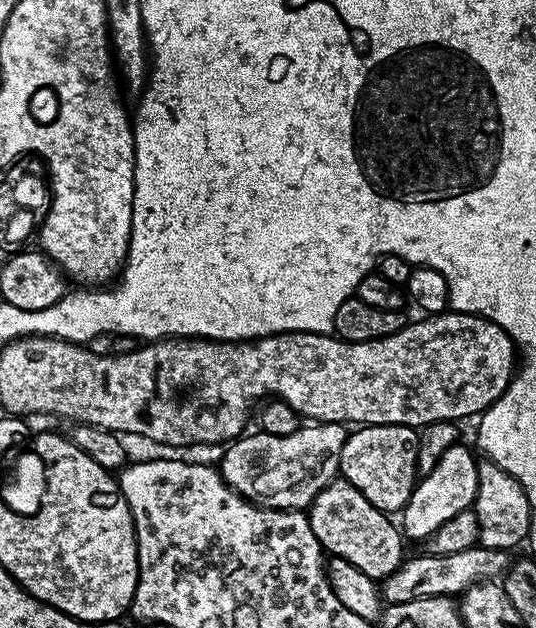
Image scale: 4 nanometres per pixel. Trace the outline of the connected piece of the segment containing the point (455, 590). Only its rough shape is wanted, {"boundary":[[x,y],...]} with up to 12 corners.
{"boundary":[[510,552],[410,554],[380,580],[386,604],[459,597],[500,580]]}

